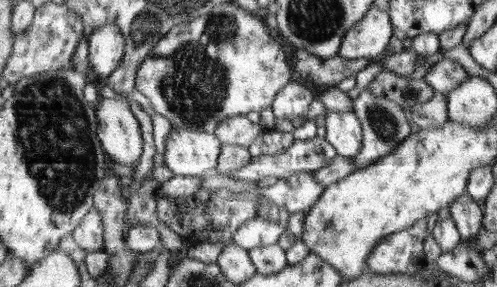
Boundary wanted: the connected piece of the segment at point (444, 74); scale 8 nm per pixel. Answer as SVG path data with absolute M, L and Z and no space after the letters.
M443 59L436 62L424 76L424 79L435 89L448 95L454 88L457 88L461 83L466 81L467 70L450 59Z

